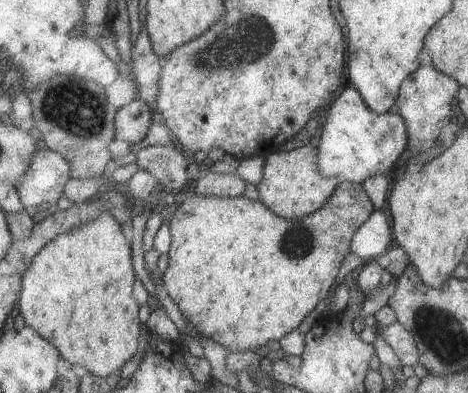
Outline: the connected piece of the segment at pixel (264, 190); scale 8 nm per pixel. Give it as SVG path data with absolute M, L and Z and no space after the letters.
M311 145L295 148L289 152L279 151L272 153L266 157L266 166L264 167L263 181L257 186L259 198L266 205L269 206L275 214L288 220L301 221L304 217L310 216L312 213L319 211L335 193L339 184L345 181L341 176L326 178L321 175L318 168L320 151L318 148L311 147Z

